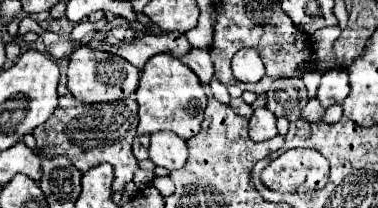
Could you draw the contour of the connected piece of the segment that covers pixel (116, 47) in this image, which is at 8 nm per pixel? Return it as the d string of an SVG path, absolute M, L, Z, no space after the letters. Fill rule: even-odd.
M114 17L112 21L106 21L106 25L94 33L94 37L88 41L88 45L92 49L102 49L102 51L120 55L120 57L124 57L126 61L130 61L138 69L142 69L146 65L146 61L150 57L158 55L158 53L172 53L174 57L182 57L182 55L186 55L192 49L184 33L162 31L156 23L152 23L148 27L148 25L140 23L140 21L126 21L124 17Z

